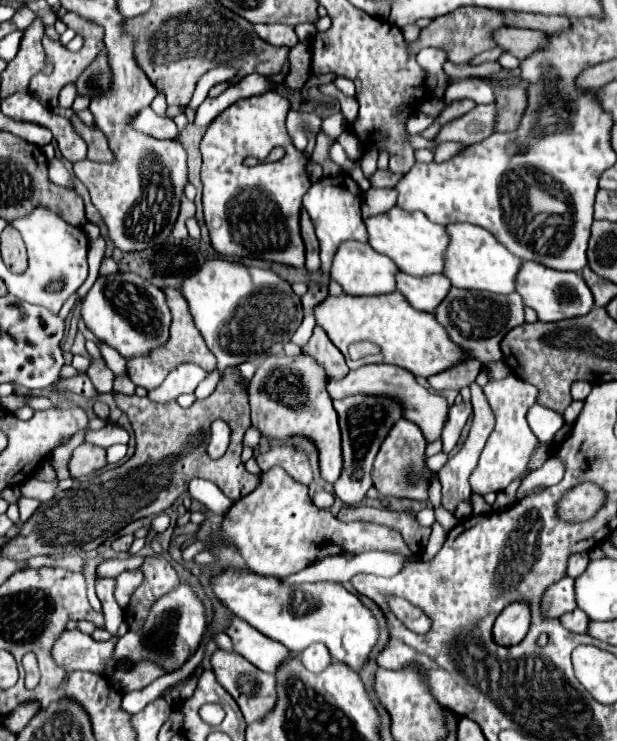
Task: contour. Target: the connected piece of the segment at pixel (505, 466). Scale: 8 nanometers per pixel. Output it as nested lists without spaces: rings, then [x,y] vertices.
[[[510,375],[502,381],[488,383],[484,387],[484,395],[496,417],[496,425],[494,425],[494,431],[490,433],[486,447],[480,455],[480,461],[469,479],[472,491],[480,493],[480,495],[490,492],[500,493],[499,490],[504,490],[508,484],[516,481],[520,475],[524,475],[530,469],[532,453],[538,449],[538,441],[526,423],[528,409],[538,403],[536,387],[530,383],[524,383],[516,375]]]

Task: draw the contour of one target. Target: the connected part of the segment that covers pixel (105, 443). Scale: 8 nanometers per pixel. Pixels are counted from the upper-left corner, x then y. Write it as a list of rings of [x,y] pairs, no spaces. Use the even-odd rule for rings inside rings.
[[[110,425],[100,431],[86,431],[84,441],[92,443],[92,445],[100,445],[100,447],[110,447],[114,443],[128,443],[128,433],[122,427]]]

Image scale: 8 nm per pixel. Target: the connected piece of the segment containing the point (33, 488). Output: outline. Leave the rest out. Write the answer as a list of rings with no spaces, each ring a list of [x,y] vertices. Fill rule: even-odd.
[[[30,477],[30,479],[26,479],[20,485],[20,491],[22,491],[24,497],[38,499],[40,503],[52,499],[54,493],[56,493],[56,489],[58,489],[58,479],[54,479],[54,481],[40,481],[36,477]]]

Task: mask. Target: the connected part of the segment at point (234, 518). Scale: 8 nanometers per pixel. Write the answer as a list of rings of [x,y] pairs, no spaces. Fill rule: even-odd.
[[[282,467],[262,473],[262,483],[232,503],[214,537],[226,547],[234,547],[252,573],[276,579],[286,579],[314,561],[342,553],[384,551],[388,547],[388,551],[404,557],[414,555],[396,529],[360,521],[340,523],[328,509],[318,509],[308,495],[308,487],[294,481]]]

